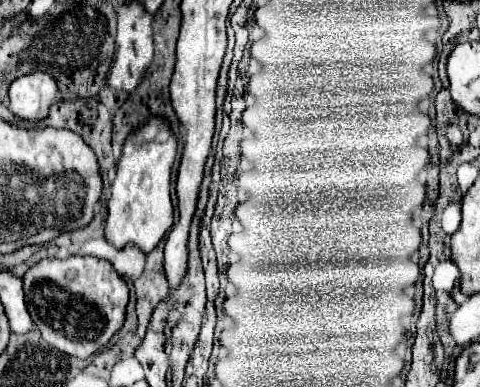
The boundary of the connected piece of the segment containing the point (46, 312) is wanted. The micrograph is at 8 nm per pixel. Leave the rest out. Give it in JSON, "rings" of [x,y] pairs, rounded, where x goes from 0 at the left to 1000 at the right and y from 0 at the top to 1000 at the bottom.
{"rings":[[[154,659],[142,669],[92,669],[71,690],[63,690],[50,711],[50,757],[54,757],[54,788],[63,804],[63,819],[79,840],[88,876],[104,897],[158,928],[192,922],[233,876],[233,866],[258,835],[258,809],[267,783],[267,742],[254,726],[254,716],[246,716],[238,690],[217,669],[167,664],[167,659]]]}

